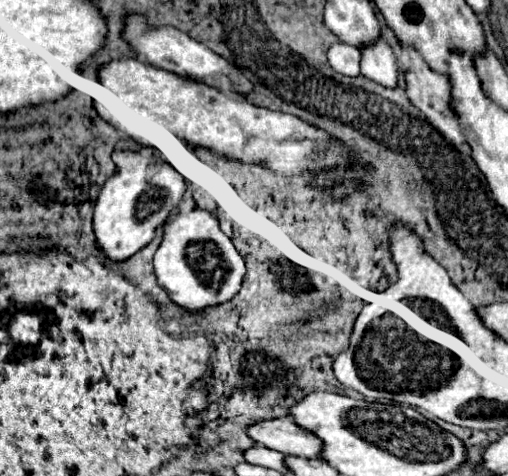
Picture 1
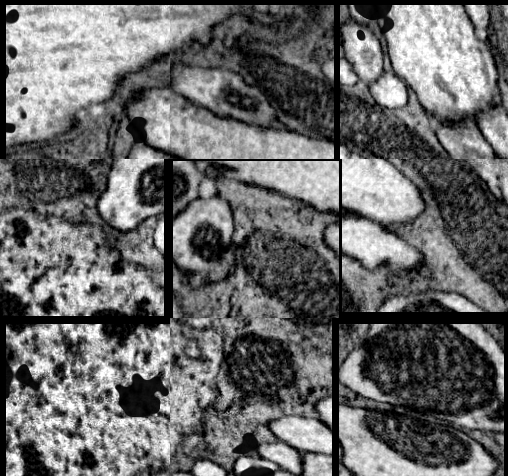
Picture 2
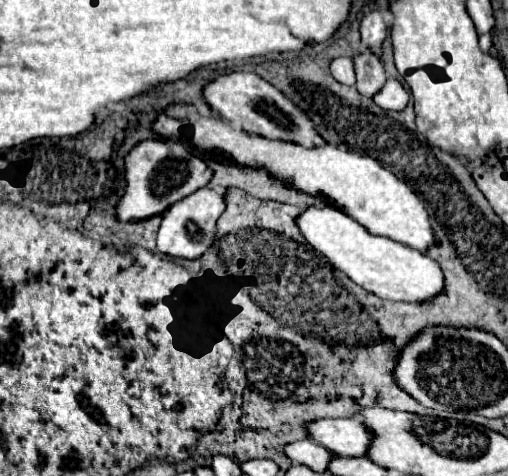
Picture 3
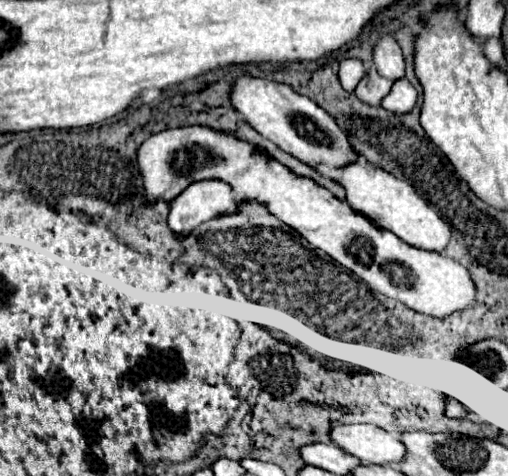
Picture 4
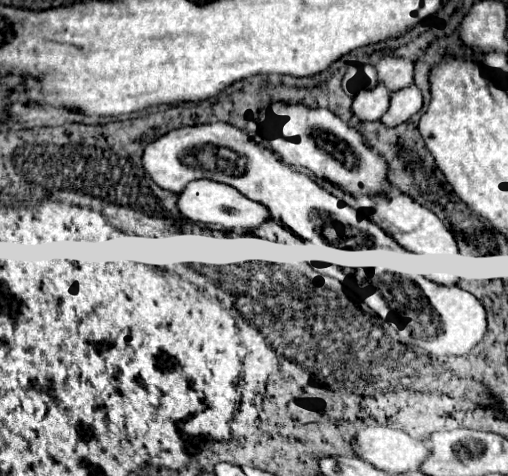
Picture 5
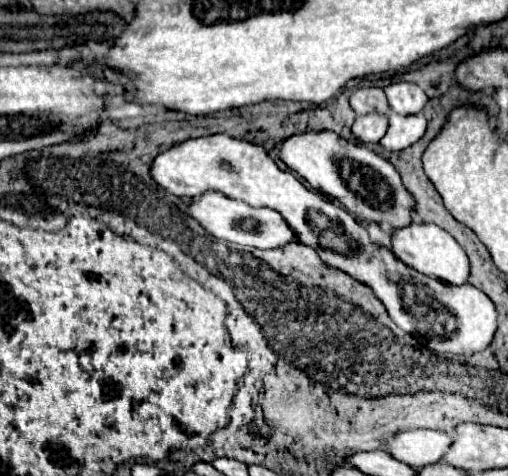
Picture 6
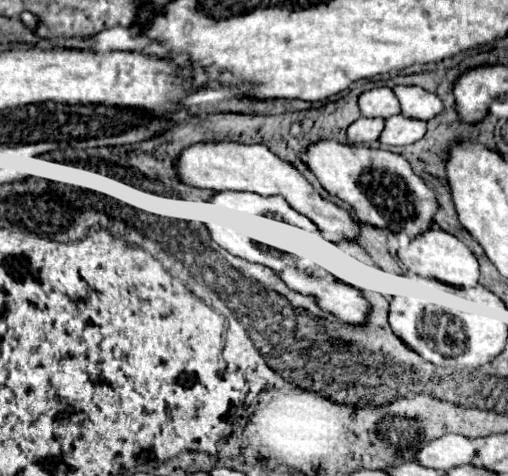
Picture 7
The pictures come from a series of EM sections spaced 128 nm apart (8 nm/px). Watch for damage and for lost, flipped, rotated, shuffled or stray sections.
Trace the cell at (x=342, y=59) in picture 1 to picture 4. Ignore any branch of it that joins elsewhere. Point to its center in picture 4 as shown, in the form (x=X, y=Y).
(x=351, y=70)

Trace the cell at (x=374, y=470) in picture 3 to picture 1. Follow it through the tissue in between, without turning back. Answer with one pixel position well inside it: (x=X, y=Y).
(x=314, y=475)

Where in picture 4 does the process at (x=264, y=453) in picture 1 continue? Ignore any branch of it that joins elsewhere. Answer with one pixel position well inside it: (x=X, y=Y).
(x=329, y=457)

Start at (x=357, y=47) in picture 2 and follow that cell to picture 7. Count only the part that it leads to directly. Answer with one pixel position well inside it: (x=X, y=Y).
(x=368, y=129)

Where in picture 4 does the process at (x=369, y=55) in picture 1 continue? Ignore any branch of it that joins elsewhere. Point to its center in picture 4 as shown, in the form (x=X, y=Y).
(x=403, y=97)

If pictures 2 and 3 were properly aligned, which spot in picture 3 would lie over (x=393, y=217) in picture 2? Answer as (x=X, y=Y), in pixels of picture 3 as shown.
(x=390, y=223)

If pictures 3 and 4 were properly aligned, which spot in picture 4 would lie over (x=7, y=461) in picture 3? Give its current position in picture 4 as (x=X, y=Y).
(x=5, y=465)

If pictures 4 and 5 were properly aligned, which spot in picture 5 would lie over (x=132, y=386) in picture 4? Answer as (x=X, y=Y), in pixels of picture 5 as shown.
(x=134, y=390)

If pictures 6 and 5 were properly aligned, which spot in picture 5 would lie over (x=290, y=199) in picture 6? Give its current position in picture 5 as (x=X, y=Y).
(x=290, y=193)

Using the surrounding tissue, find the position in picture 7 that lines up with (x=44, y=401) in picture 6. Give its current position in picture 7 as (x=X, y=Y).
(x=41, y=412)

